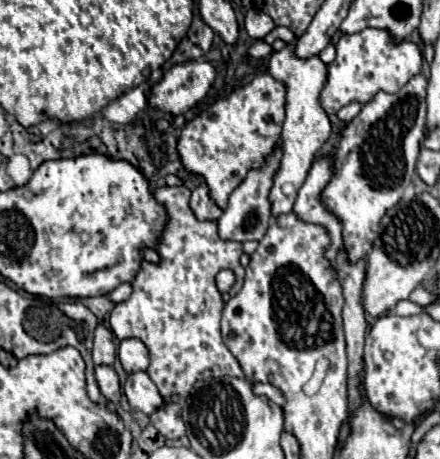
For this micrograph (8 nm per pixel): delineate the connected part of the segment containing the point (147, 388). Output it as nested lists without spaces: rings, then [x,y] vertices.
[[[144,371],[128,375],[124,393],[128,397],[130,407],[136,411],[142,411],[146,415],[152,415],[154,411],[158,411],[158,407],[162,407],[162,395],[158,395],[156,385]]]

